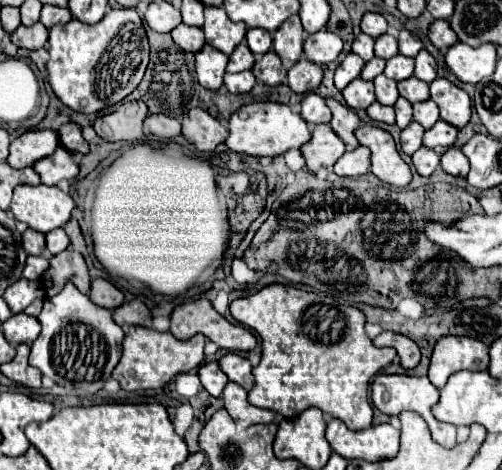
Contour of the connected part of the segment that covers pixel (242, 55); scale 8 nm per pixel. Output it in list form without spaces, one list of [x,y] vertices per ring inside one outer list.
[[[242,41],[242,43],[240,43],[236,49],[234,49],[234,53],[230,55],[230,63],[228,63],[226,71],[228,71],[228,73],[240,73],[240,71],[252,69],[254,61],[256,61],[254,53],[250,53],[248,45]]]

